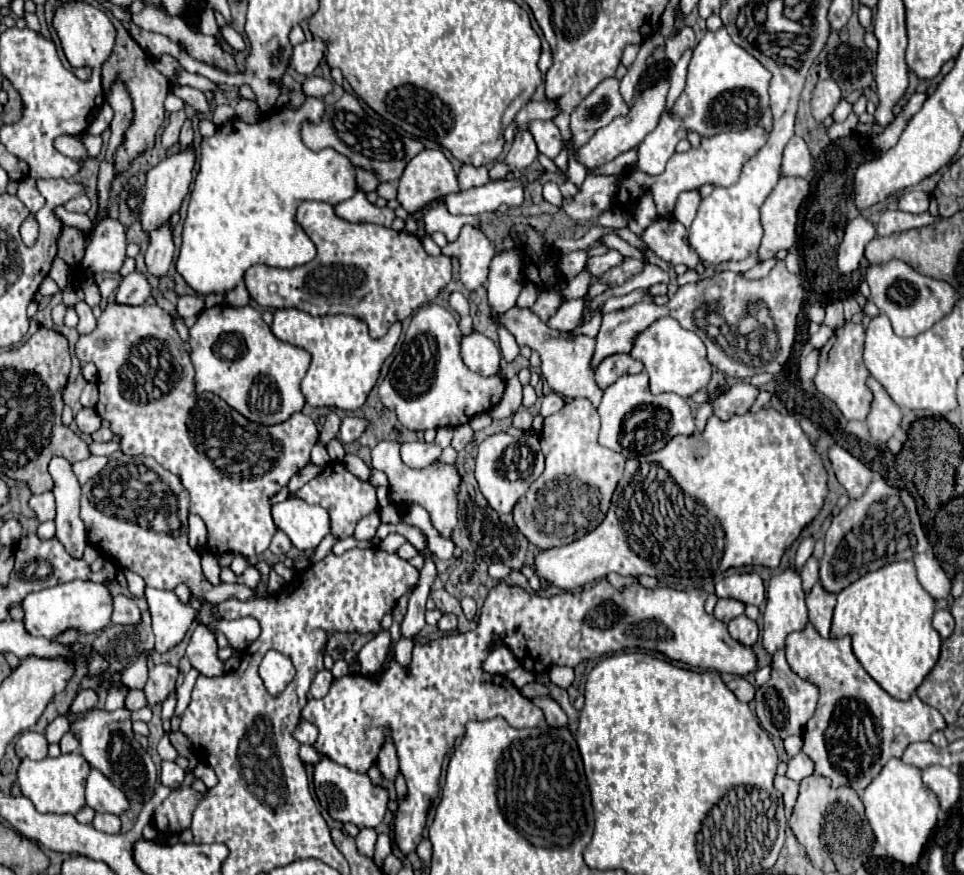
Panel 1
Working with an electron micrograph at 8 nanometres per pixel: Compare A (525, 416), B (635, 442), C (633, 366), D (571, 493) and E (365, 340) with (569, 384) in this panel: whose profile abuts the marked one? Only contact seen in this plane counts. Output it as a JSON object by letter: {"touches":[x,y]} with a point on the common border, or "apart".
{"A":"apart","B":{"touches":[601,397]},"C":{"touches":[596,379]},"D":{"touches":[586,399]},"E":"apart"}

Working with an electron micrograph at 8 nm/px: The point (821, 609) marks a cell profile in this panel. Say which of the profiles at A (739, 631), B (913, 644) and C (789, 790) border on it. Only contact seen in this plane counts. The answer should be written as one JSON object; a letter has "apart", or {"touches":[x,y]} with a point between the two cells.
{"A":"apart","B":{"touches":[831,615]},"C":"apart"}

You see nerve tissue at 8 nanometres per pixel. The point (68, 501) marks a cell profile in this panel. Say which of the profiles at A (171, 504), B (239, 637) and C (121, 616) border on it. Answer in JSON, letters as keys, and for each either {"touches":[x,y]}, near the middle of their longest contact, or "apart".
{"A":{"touches":[80,516]},"B":"apart","C":"apart"}

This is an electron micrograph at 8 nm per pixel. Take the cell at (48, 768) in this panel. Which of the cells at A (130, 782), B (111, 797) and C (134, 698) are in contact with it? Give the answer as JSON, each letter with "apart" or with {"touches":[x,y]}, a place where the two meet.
{"A":{"touches":[85,759]},"B":{"touches":[85,786]},"C":"apart"}

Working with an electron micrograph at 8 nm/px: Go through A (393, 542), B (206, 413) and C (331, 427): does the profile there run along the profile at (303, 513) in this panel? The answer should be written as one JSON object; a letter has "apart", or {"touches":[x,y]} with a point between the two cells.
{"A":"apart","B":{"touches":[273,519]},"C":"apart"}

